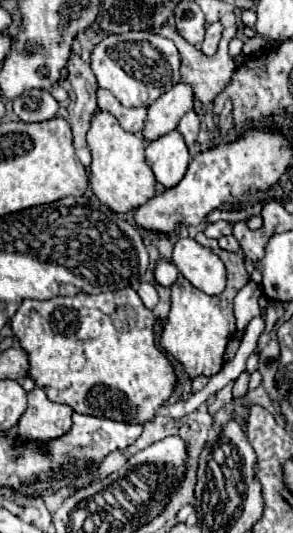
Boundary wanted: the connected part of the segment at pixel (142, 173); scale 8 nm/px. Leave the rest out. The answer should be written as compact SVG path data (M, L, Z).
M98 112L88 130L88 146L92 152L90 188L94 196L116 214L126 214L146 204L156 194L156 178L144 162L146 142L126 130L108 112Z

